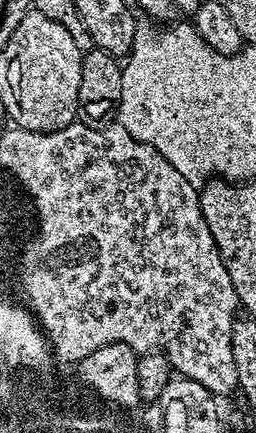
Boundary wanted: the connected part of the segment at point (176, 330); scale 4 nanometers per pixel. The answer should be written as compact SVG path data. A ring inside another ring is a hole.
M64 125L47 131L46 139L42 139L42 195L38 195L38 209L42 209L42 237L38 237L38 245L34 245L30 253L26 253L26 269L20 270L16 275L18 293L26 297L26 305L35 313L33 316L41 332L53 339L58 353L67 358L81 357L83 351L93 353L102 345L108 344L127 344L138 355L161 350L175 374L200 383L215 395L235 392L239 386L230 328L236 320L240 304L226 270L226 261L218 254L221 253L220 247L213 241L213 234L201 214L199 190L151 145L142 141L137 145L130 145L130 141L118 141L114 133L106 133L102 127L93 129L90 125Z

